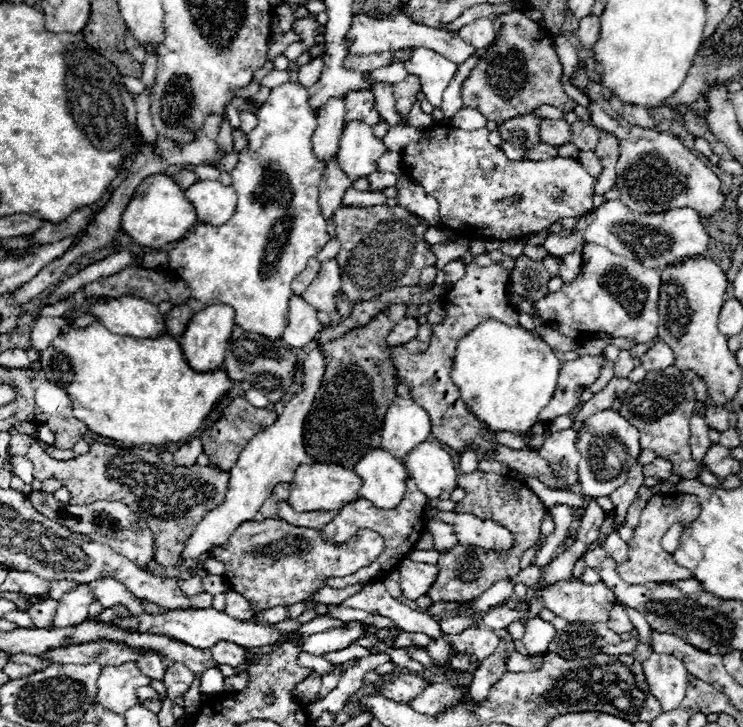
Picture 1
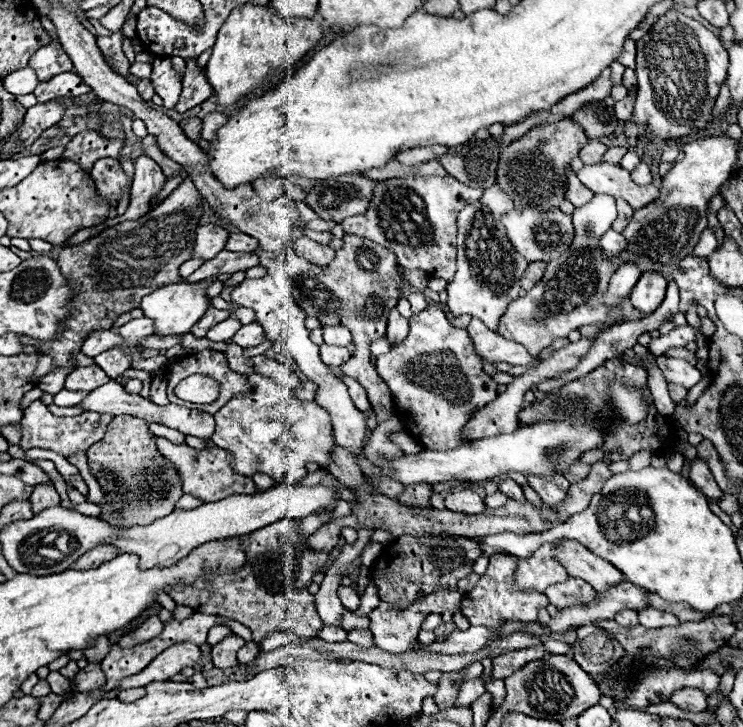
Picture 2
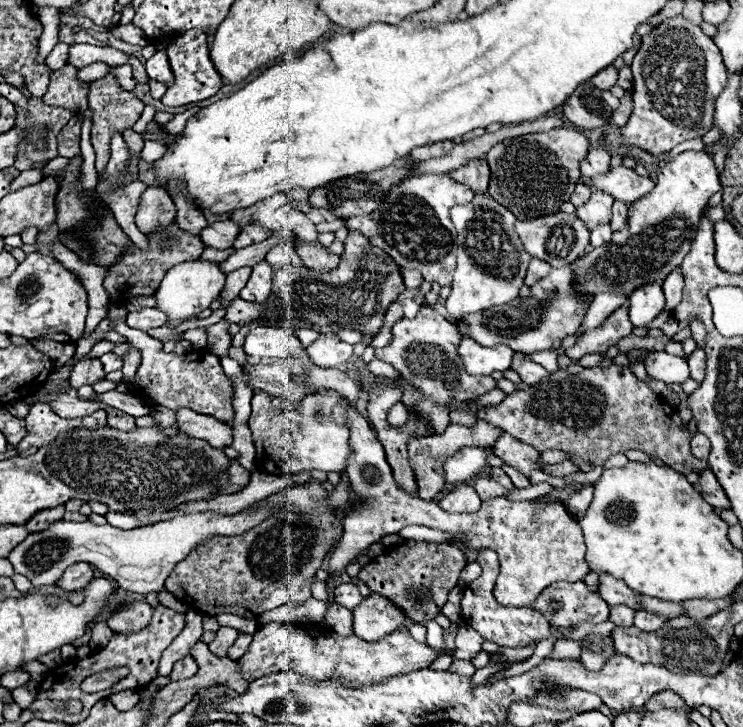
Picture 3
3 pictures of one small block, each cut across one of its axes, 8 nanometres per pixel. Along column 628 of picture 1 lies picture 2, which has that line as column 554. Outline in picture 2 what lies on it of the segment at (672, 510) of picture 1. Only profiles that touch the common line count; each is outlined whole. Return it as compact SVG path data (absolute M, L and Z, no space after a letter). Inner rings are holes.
M562 540L542 544L530 558L516 558L514 590L544 592L546 586L552 586L570 578L570 574L556 560L556 554L554 554L554 548L560 542Z

